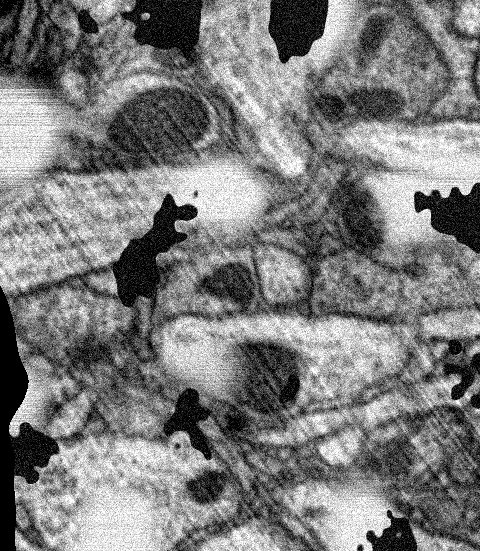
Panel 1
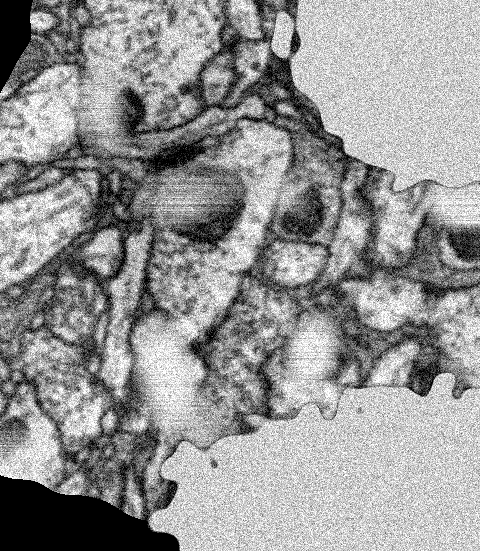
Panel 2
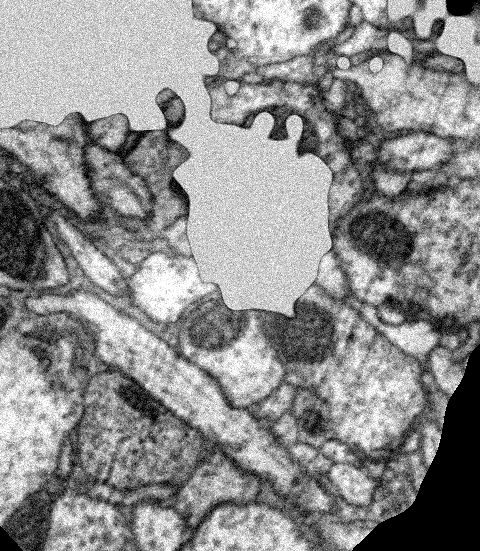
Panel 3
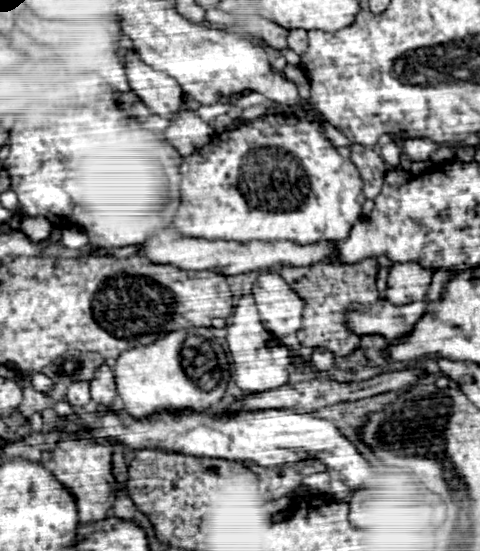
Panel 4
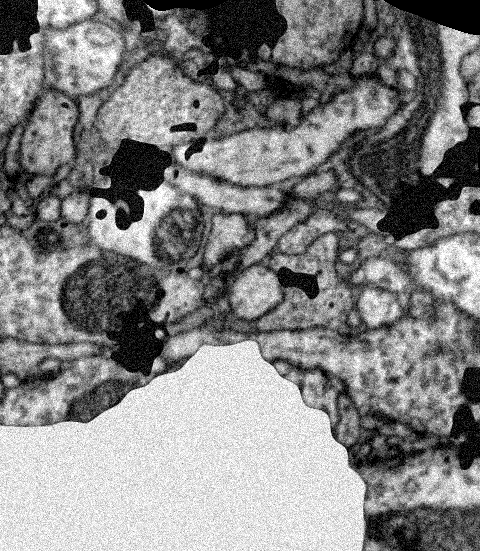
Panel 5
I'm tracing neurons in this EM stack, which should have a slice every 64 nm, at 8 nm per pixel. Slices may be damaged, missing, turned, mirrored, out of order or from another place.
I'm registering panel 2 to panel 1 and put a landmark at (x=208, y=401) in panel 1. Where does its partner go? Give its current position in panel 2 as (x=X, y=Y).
(x=203, y=146)

